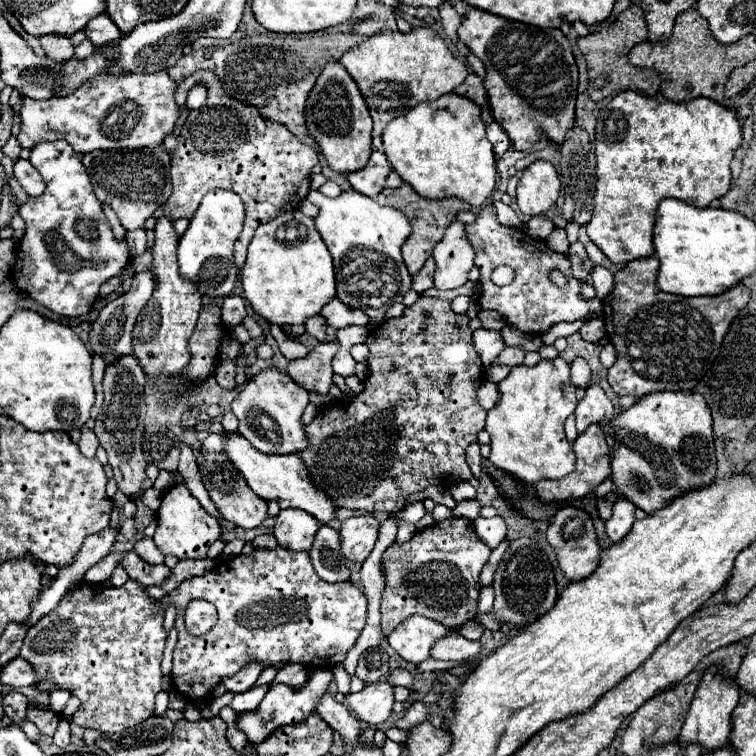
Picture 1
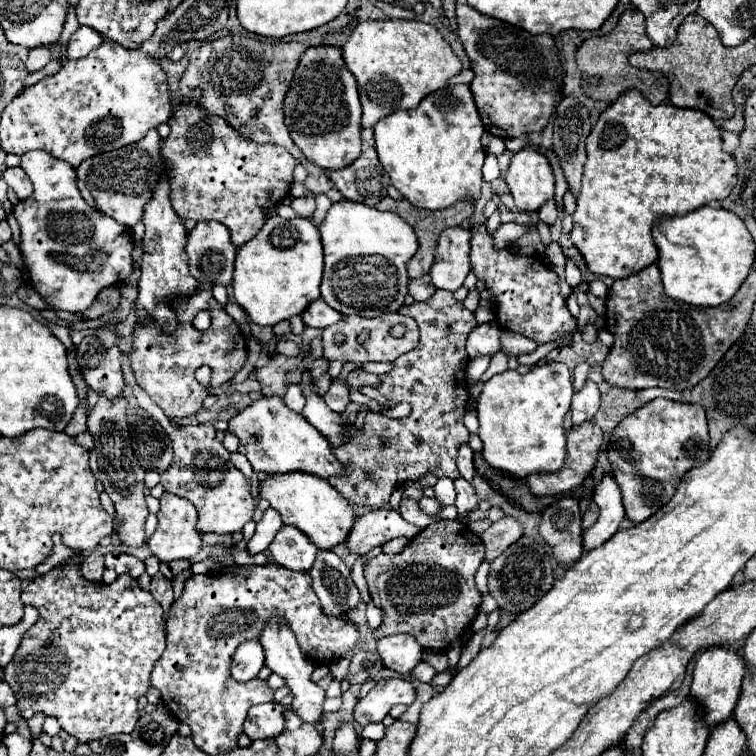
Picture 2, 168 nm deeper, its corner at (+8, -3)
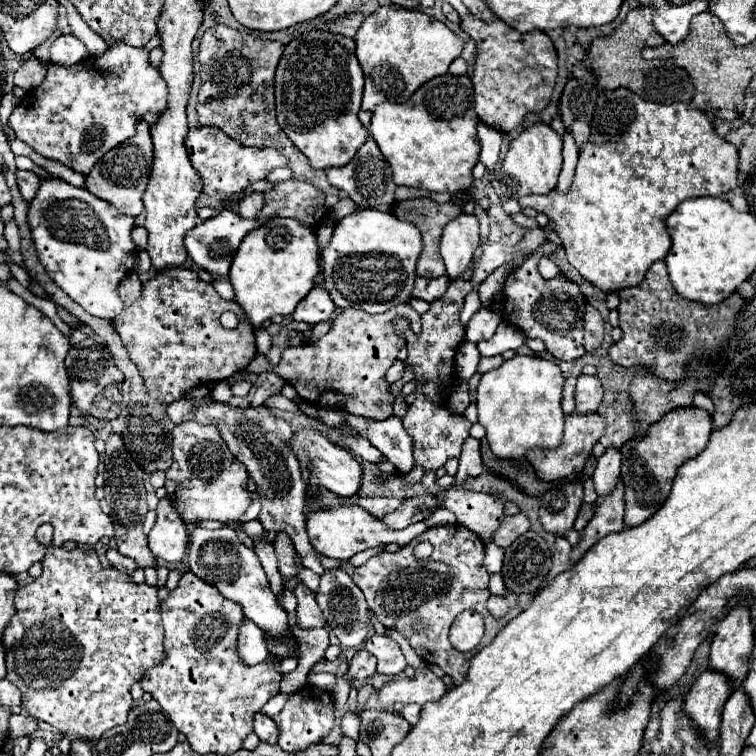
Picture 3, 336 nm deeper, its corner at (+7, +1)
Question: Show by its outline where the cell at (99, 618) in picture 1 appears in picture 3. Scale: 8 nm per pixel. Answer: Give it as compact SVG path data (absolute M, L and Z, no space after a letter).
M49 547L47 555L43 557L43 573L31 585L19 587L15 595L15 607L17 607L17 613L9 621L1 637L1 643L5 645L5 651L7 651L7 679L19 687L21 697L23 697L21 707L37 721L45 721L53 725L55 729L59 729L63 735L71 735L73 739L83 739L83 741L97 741L111 727L125 723L131 711L131 705L133 705L133 699L129 693L131 685L137 683L147 669L151 669L163 659L163 625L161 625L161 605L159 605L157 587L147 585L147 583L133 583L131 575L121 573L115 567L103 569L93 547L83 547L75 551L67 551L63 547L61 549Z

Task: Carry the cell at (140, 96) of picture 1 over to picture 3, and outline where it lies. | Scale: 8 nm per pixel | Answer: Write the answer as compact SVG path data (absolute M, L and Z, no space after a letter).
M117 41L107 45L107 51L103 55L87 57L85 61L75 63L73 67L57 67L55 63L49 63L45 81L21 99L21 103L9 117L9 125L13 127L15 137L35 149L39 155L61 161L73 171L87 175L91 167L109 149L135 135L135 127L145 113L159 115L161 111L165 111L165 105L167 83L161 79L161 71L149 63L149 51L129 47L127 43Z

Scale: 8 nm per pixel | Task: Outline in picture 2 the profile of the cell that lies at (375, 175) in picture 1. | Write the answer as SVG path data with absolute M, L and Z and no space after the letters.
M368 147L352 165L338 171L330 171L328 175L334 187L348 201L376 207L378 201L388 195L386 187L390 183L390 177L380 165L374 147Z

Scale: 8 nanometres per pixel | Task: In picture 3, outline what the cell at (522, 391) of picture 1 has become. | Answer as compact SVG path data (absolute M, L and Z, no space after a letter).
M515 355L499 369L483 373L477 387L479 423L487 431L487 441L495 457L521 459L529 449L551 449L563 439L561 391L565 375L561 367L543 357Z

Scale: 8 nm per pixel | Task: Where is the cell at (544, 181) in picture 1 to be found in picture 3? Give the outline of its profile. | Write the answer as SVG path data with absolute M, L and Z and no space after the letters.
M537 123L529 129L521 131L511 141L509 151L503 159L503 179L501 179L503 195L519 199L519 197L525 197L525 195L531 195L531 193L545 195L545 193L553 191L555 185L557 185L561 163L563 163L561 145L563 145L561 137L545 123Z

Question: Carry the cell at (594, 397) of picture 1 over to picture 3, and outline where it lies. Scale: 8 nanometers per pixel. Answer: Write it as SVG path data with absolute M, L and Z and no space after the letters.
M579 375L577 377L577 389L575 389L575 413L577 415L587 415L595 413L599 403L603 399L603 387L597 377L591 375Z

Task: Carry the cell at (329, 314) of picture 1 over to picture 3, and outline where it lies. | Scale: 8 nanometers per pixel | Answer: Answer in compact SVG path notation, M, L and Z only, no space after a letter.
M313 287L311 293L297 305L297 309L291 317L295 321L315 325L315 323L321 323L321 321L329 321L335 309L337 307L333 307L333 301L329 299L329 293L325 289Z

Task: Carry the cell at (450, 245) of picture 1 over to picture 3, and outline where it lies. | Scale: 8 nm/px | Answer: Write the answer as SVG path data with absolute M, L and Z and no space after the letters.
M461 213L457 219L451 219L445 225L443 235L441 235L441 257L445 261L445 269L447 269L449 279L457 279L457 277L461 277L465 273L477 245L479 245L479 221L477 221L475 215Z

